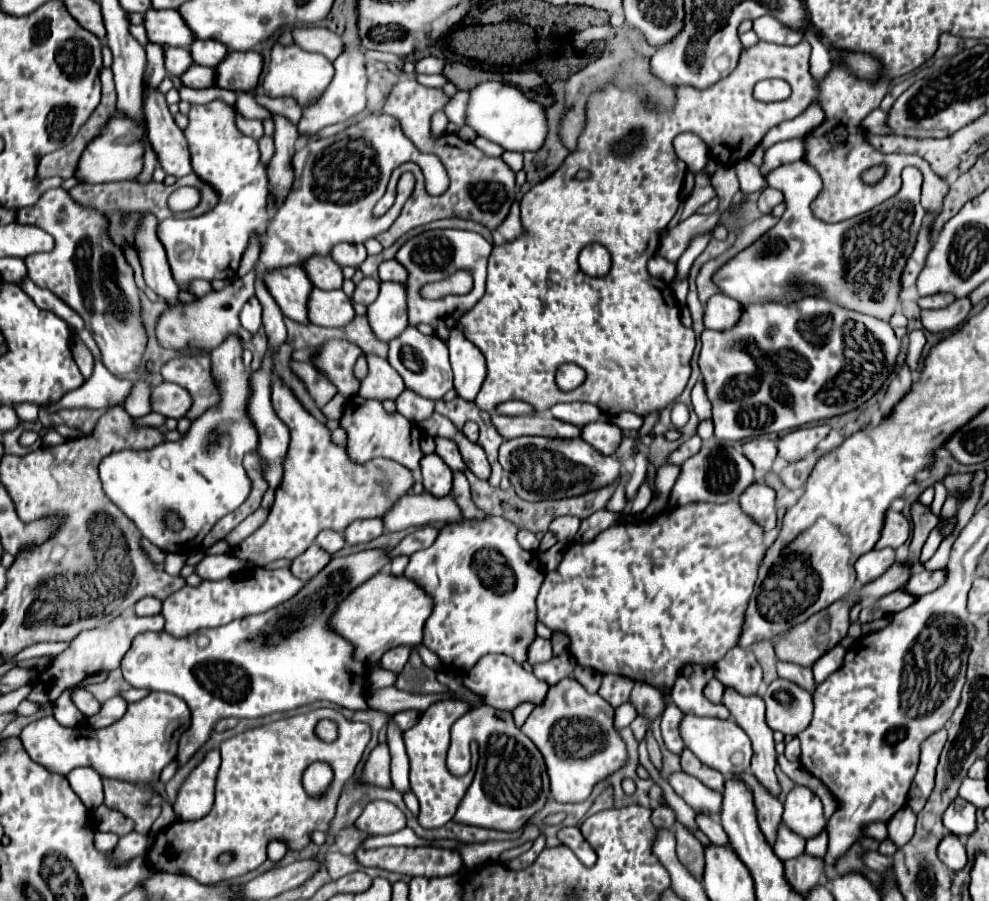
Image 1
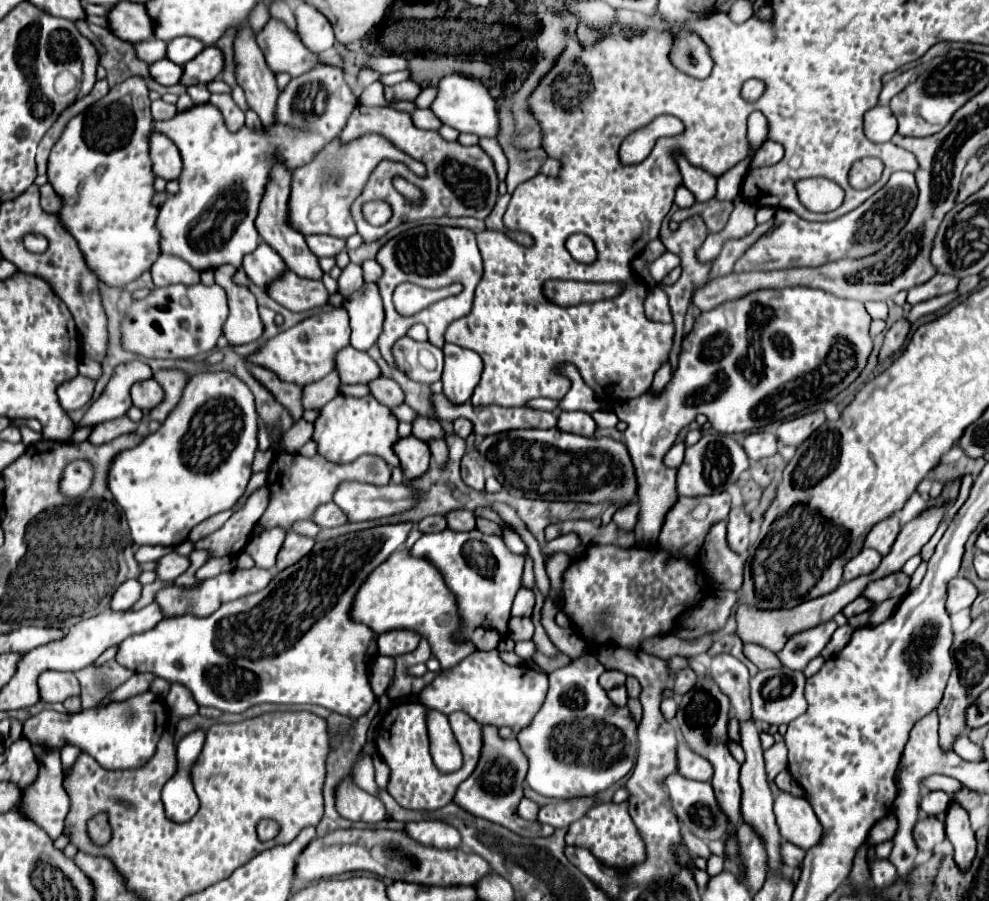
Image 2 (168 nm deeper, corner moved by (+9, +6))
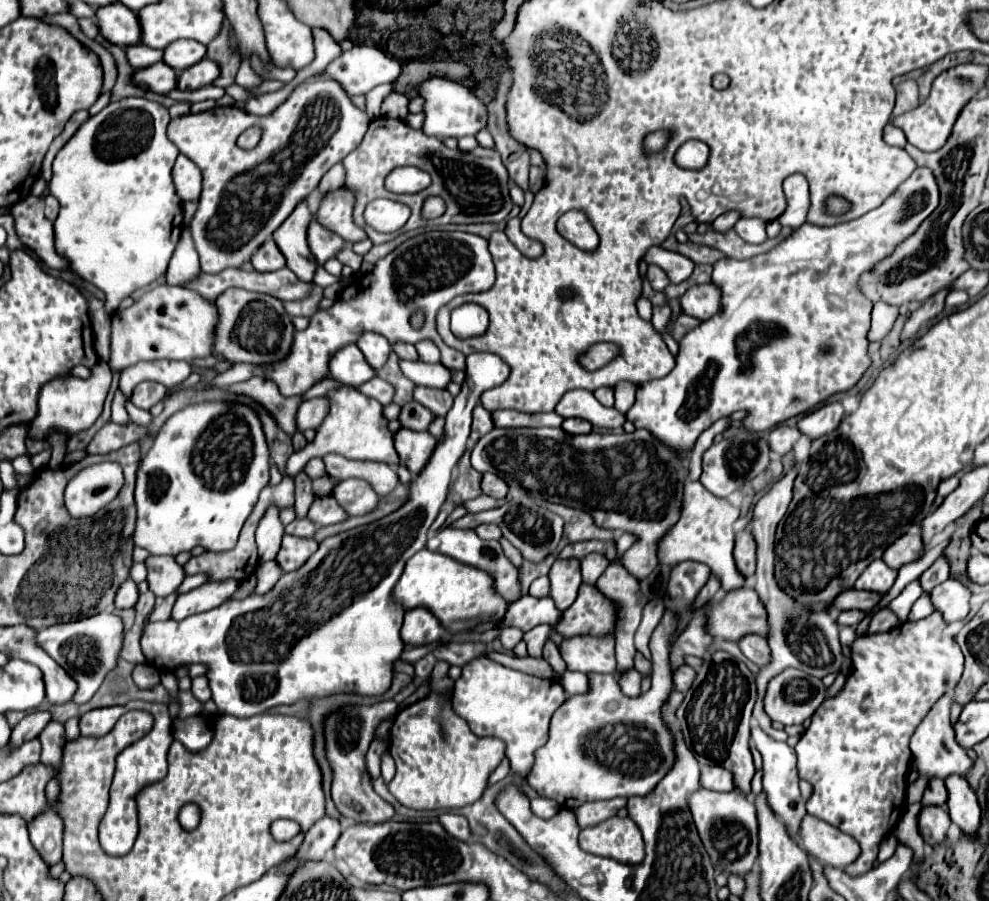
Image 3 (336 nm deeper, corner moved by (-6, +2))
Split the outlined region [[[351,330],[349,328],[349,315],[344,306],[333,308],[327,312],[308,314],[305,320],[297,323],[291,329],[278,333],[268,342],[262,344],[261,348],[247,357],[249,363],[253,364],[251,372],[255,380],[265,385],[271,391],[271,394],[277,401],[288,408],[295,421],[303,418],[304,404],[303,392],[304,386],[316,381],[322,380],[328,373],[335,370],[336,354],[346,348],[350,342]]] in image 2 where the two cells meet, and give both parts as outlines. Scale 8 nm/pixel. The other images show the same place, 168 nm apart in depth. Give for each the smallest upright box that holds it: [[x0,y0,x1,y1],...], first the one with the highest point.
[[247,306,351,386],[251,365,304,421]]

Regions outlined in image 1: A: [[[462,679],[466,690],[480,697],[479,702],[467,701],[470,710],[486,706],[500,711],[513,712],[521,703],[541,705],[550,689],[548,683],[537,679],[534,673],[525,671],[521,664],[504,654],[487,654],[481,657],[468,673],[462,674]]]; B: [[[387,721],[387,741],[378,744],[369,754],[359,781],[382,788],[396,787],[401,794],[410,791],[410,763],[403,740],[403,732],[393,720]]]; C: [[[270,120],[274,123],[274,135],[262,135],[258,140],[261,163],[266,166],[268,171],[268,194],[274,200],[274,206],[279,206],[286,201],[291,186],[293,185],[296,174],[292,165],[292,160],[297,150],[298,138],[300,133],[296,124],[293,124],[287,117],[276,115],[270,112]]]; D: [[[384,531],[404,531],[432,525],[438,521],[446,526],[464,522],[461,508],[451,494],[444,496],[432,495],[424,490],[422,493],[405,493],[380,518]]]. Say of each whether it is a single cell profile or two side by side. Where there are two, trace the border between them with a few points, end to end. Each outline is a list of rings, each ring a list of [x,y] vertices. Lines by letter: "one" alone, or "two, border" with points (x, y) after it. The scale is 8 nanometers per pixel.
A: one
B: two, border (386, 741), (390, 757), (389, 776), (392, 785)
C: two, border (273, 136), (273, 152), (266, 166)
D: one

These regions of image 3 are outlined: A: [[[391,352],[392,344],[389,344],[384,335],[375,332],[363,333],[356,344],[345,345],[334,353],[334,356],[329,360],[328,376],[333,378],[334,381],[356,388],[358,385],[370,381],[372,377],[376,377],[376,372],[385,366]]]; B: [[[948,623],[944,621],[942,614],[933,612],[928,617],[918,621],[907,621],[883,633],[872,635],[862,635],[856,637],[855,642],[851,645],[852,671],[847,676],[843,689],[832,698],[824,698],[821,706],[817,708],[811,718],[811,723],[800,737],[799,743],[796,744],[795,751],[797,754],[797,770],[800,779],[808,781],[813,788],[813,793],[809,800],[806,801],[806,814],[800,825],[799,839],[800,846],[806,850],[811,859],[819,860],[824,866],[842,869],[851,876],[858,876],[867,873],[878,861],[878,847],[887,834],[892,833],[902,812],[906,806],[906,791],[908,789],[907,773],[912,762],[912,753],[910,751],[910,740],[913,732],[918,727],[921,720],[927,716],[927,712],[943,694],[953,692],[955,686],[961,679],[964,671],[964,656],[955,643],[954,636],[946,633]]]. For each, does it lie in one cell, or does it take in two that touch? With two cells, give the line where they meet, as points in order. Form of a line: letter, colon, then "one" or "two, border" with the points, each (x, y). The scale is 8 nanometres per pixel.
A: two, border (356, 343), (366, 362), (376, 371)
B: two, border (806, 814), (821, 818), (843, 830), (858, 843), (858, 856), (843, 869)

